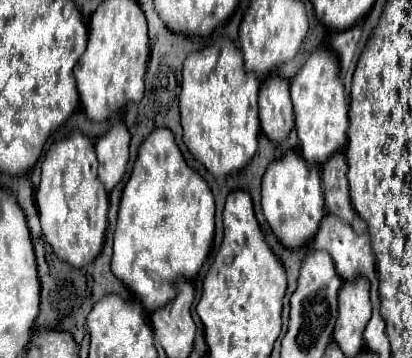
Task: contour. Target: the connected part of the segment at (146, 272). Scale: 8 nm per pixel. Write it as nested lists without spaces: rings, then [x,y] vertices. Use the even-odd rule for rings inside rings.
[[[158,127],[154,129],[140,145],[138,157],[132,169],[132,175],[124,187],[116,229],[114,229],[114,257],[112,257],[112,273],[130,287],[136,297],[144,303],[146,311],[154,311],[172,299],[170,283],[176,277],[192,279],[208,257],[210,245],[214,239],[214,197],[206,181],[192,169],[182,157],[174,135],[170,129]],[[154,277],[160,277],[160,287],[156,287]]]

